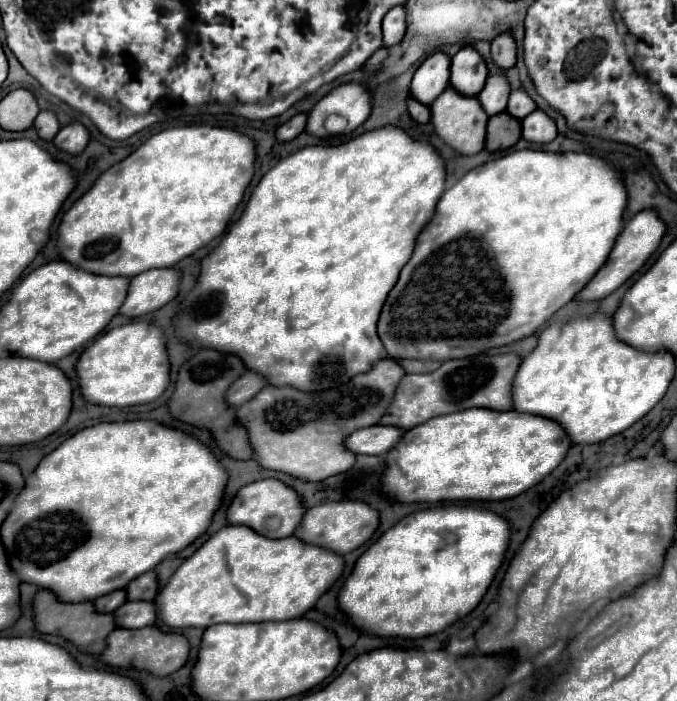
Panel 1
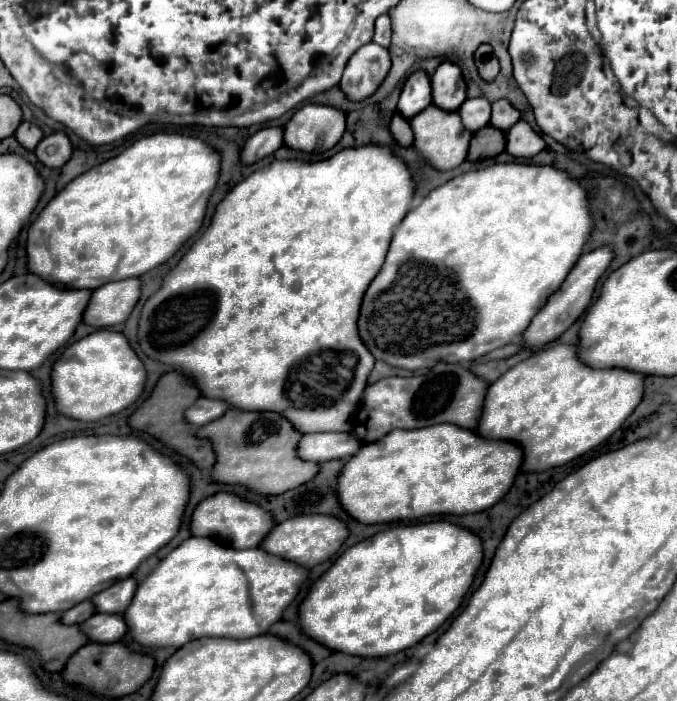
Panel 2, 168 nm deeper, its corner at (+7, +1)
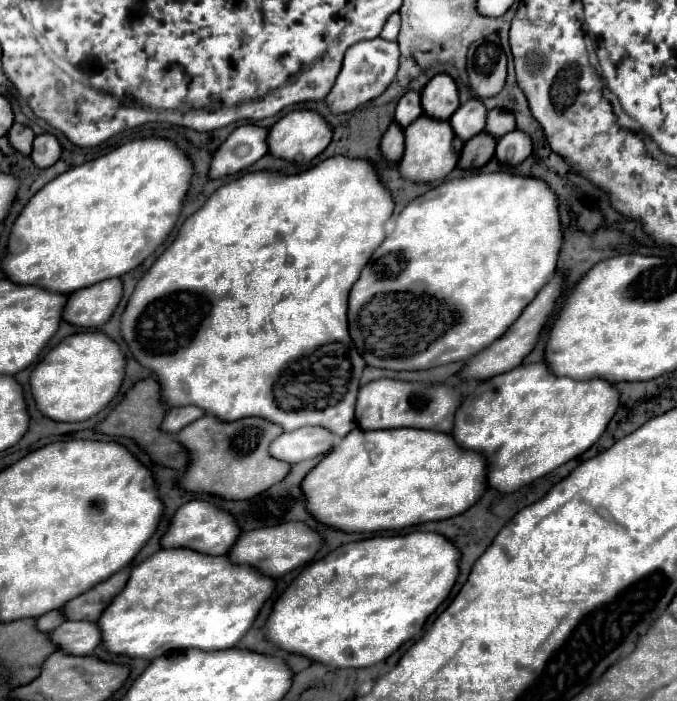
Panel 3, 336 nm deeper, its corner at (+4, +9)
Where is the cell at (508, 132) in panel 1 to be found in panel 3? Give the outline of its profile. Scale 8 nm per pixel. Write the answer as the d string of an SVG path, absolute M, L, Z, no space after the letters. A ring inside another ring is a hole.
M481 132L465 142L459 158L459 168L481 168L495 156L497 140L489 132Z

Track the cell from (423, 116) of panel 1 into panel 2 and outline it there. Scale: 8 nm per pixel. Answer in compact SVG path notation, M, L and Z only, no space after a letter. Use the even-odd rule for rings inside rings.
M394 114L392 122L390 122L390 132L394 136L394 140L400 144L400 146L412 146L412 128L410 128L410 122L404 120L400 114Z

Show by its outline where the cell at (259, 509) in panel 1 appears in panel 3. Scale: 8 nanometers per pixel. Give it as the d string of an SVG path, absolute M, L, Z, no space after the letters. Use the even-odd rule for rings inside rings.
M191 500L175 512L167 534L161 538L161 544L163 548L183 546L183 548L195 548L199 552L209 552L209 554L219 556L219 554L227 554L233 548L239 534L241 534L241 526L237 524L235 516L231 516L231 512L207 500Z

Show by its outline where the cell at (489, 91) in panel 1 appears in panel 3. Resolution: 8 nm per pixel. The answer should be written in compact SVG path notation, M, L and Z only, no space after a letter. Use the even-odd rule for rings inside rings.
M471 98L465 104L461 104L449 120L451 120L453 132L461 140L469 140L475 134L483 132L485 120L487 120L487 108L485 108L485 104L481 100Z

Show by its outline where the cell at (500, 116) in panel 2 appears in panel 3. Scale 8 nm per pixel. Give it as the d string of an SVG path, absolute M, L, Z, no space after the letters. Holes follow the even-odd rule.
M493 108L489 112L485 130L491 132L495 138L501 138L501 136L505 136L507 132L511 132L515 128L517 128L517 122L515 122L515 116L511 112L501 110L501 108Z

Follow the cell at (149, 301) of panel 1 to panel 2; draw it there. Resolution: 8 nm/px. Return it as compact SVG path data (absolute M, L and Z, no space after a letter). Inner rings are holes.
M128 278L120 282L104 284L90 296L88 308L84 310L82 322L96 328L108 328L122 324L132 312L140 296L140 280Z

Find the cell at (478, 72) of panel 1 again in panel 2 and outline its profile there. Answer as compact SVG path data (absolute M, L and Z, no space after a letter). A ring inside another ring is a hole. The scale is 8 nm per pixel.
M442 62L430 78L432 84L432 104L444 110L458 110L466 100L466 84L462 80L460 68L452 62Z

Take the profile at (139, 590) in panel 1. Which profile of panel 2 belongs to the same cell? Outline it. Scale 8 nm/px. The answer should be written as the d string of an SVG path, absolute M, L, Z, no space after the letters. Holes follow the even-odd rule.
M126 578L126 580L120 580L116 584L112 584L112 588L106 588L104 592L92 596L90 600L94 602L94 608L96 612L108 612L108 614L118 614L118 612L124 612L130 602L132 602L132 596L136 592L136 580L134 578Z

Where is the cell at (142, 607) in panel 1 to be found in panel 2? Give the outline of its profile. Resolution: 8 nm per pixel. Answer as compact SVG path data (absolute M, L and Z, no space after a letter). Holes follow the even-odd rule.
M94 614L80 624L80 630L88 634L88 642L112 644L126 634L126 622L120 614Z

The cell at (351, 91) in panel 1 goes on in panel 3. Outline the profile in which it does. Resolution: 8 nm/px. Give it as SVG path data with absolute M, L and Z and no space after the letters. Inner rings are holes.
M291 110L279 122L275 122L269 130L269 152L277 158L285 158L289 162L305 164L321 154L333 138L331 124L315 110Z

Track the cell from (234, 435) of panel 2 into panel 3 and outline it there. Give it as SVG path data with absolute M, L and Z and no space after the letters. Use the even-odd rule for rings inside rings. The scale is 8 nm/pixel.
M205 414L179 432L179 442L193 454L189 470L179 478L181 488L191 492L209 492L231 500L253 498L273 484L281 482L291 464L277 460L269 454L271 442L283 434L283 428L265 418L241 418L235 422L221 422L219 418Z

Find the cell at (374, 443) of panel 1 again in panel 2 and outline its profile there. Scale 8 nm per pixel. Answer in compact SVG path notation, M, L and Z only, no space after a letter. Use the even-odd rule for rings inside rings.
M350 432L304 434L298 444L298 454L302 456L302 460L328 462L336 458L350 458L360 446L360 440Z

